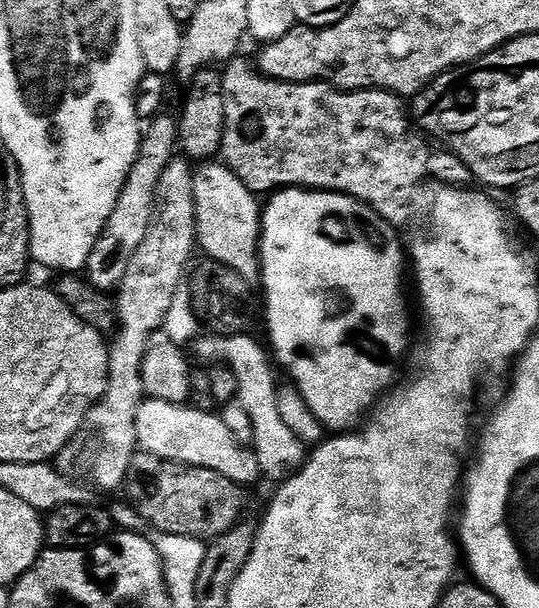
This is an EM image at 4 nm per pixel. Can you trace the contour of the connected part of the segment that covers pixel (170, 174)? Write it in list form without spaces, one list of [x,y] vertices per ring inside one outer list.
[[[176,155],[156,183],[157,219],[151,220],[116,290],[116,328],[108,345],[110,358],[106,390],[99,401],[87,408],[90,410],[86,417],[84,413],[77,431],[56,458],[59,473],[95,490],[114,489],[117,485],[119,488],[126,480],[128,463],[139,448],[136,411],[144,400],[142,359],[149,337],[163,328],[173,295],[183,284],[182,261],[196,253],[193,172],[191,162],[185,156]]]

